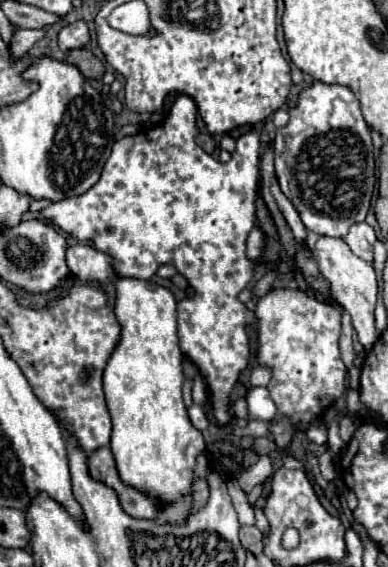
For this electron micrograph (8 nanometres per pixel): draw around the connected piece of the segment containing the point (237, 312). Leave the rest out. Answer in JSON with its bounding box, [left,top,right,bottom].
[39,96,261,424]

